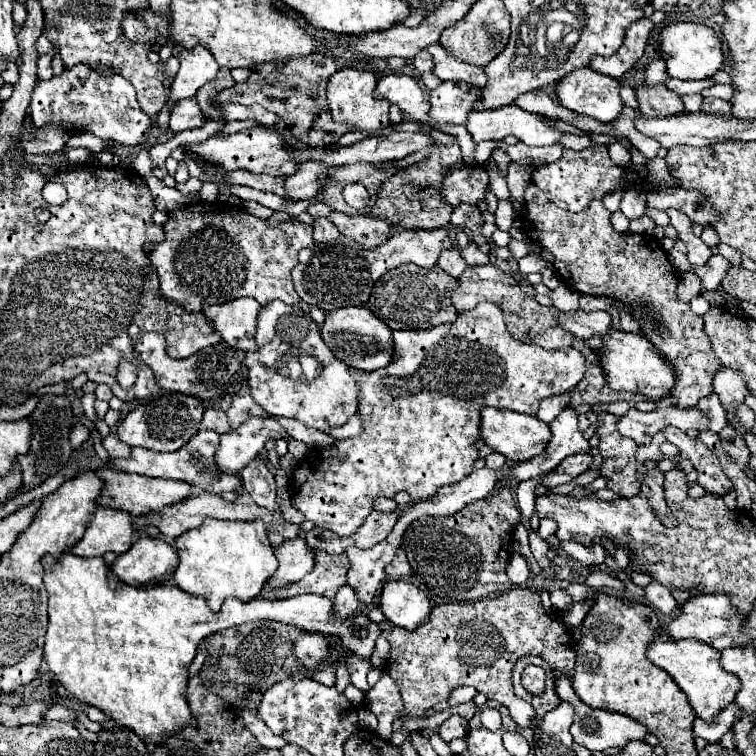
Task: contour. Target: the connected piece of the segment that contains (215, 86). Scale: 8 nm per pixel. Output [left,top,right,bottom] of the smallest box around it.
[196,69,234,121]

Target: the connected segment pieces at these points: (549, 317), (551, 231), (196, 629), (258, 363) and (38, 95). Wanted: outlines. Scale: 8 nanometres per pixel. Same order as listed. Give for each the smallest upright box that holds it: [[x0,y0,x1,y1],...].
[[450,265,572,349],[524,185,722,409],[42,551,380,745],[246,300,358,431],[30,65,152,145]]

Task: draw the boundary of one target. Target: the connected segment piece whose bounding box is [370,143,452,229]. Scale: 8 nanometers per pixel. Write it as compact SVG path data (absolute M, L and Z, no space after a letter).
M436 143L436 149L424 159L418 161L402 171L398 171L394 177L388 177L376 191L376 203L370 213L376 217L386 217L386 221L392 221L396 227L404 229L434 229L442 227L450 221L450 205L446 205L440 199L440 187L444 181L442 173L442 143Z

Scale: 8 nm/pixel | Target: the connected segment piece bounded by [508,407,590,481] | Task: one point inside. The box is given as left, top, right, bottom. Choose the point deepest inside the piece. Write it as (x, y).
(566, 440)

